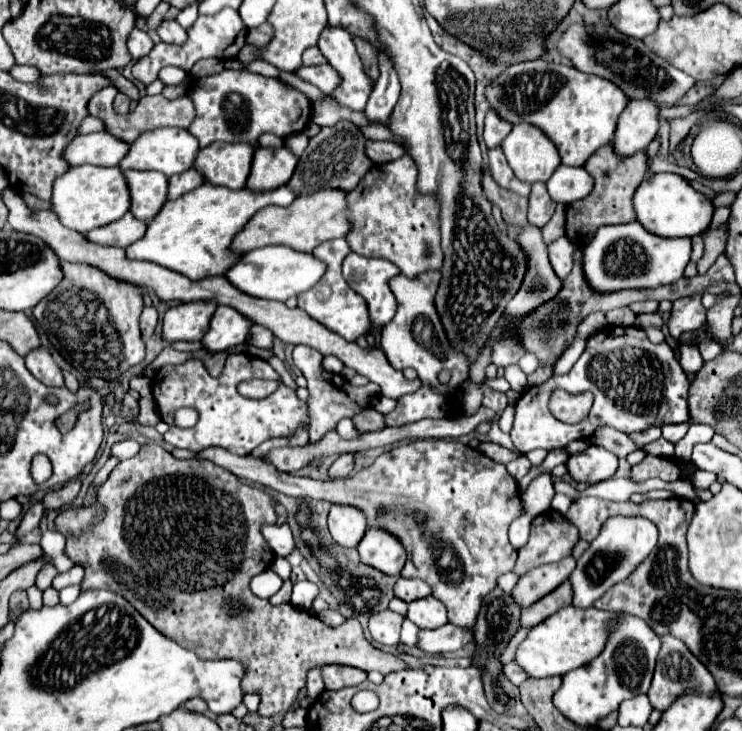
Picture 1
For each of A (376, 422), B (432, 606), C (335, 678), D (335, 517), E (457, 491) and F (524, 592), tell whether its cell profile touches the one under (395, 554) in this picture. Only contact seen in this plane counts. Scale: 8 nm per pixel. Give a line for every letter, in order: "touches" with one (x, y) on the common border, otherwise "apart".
A: apart
B: apart
C: apart
D: touches (361, 538)
E: touches (398, 538)
F: apart

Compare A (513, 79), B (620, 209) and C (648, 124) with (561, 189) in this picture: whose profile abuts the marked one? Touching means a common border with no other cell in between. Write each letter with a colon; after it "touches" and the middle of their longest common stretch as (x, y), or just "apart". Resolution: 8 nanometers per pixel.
A: touches (571, 165)
B: touches (591, 190)
C: apart

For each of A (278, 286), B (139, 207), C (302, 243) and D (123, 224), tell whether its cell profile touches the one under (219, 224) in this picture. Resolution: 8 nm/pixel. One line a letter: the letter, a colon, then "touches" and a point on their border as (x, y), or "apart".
A: touches (235, 264)
B: touches (159, 211)
C: touches (253, 215)
D: touches (141, 238)

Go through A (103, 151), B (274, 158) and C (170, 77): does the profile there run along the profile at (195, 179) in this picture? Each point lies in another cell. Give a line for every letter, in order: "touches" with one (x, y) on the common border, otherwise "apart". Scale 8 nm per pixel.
A: apart
B: apart
C: apart

